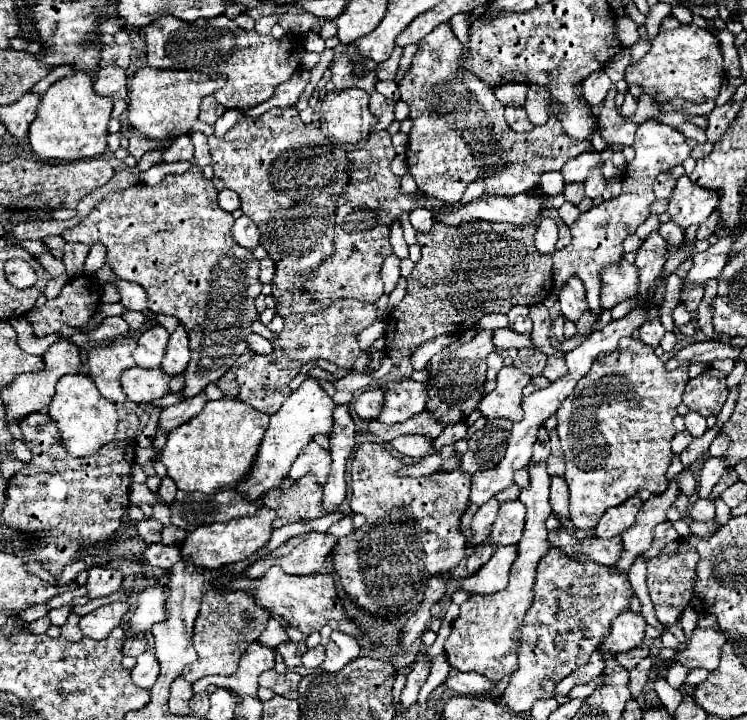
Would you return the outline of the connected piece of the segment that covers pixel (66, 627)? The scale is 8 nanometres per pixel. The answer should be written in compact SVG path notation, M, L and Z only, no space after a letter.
M69 614L69 618L65 620L65 624L61 626L61 636L65 638L65 640L69 640L69 642L75 642L75 640L81 640L83 638L83 634L79 632L79 616L77 614Z

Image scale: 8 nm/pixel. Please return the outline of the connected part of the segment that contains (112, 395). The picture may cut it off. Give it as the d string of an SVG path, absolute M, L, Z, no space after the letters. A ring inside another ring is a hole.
M121 338L89 350L89 374L99 392L111 402L119 404L127 400L119 378L123 370L135 366L135 360L131 356L135 346L135 338Z

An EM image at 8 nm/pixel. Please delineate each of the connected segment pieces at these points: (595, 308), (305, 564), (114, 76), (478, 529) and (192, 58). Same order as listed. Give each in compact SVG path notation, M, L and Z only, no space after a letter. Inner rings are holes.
M647 120L639 124L635 134L635 158L627 164L627 172L623 178L623 190L617 198L601 202L599 206L593 206L589 212L581 214L579 220L569 228L571 230L571 244L563 250L555 250L551 254L553 260L553 282L555 290L553 294L559 294L561 286L567 284L571 276L577 276L585 290L587 290L587 302L591 314L599 318L601 314L601 270L617 264L623 260L623 240L635 232L635 228L647 220L649 216L649 204L655 202L653 196L653 182L661 172L669 172L677 164L681 164L689 154L691 148L685 142L685 136L657 120Z
M305 532L289 538L277 550L261 556L251 566L243 570L243 576L261 578L269 572L271 566L279 566L287 574L315 574L321 570L327 554L337 544L337 538L331 534Z
M105 66L95 80L95 92L109 98L127 98L127 74L119 66Z
M493 496L489 502L485 502L479 510L477 510L477 514L473 516L473 540L471 542L467 542L467 556L473 552L473 546L477 546L477 544L481 544L481 542L485 542L487 538L489 538L489 532L491 532L491 524L495 522L495 518L497 518L497 512L499 512L499 500Z
M167 16L151 22L145 28L145 42L147 42L147 64L151 68L169 68L169 70L195 70L195 72L219 72L221 76L227 78L227 84L211 94L219 104L225 108L253 108L265 100L269 100L279 84L291 78L291 74L299 68L301 56L303 56L303 46L299 38L289 38L285 36L283 40L269 36L259 36L257 32L245 32L239 26L235 26L233 20L227 16L217 16L217 18L199 18L195 22L183 22L179 18Z

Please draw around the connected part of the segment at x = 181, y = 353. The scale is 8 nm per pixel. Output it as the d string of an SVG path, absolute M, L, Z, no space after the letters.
M179 324L177 330L169 338L167 354L163 358L161 368L167 374L181 374L187 368L187 360L189 360L189 336L183 324Z

